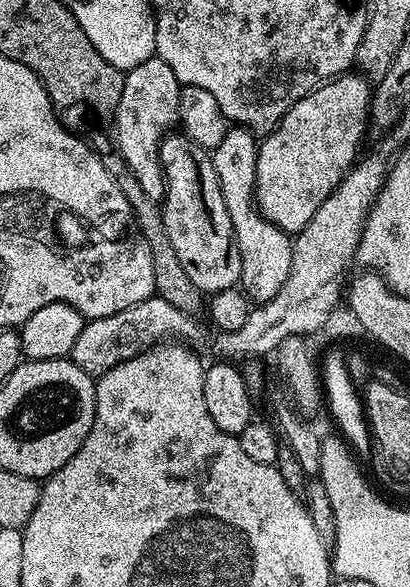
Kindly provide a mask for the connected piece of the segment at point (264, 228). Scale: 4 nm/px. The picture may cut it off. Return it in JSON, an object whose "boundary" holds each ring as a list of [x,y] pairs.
{"boundary":[[[239,126],[229,127],[222,142],[210,152],[222,199],[233,224],[233,238],[241,256],[239,283],[249,301],[264,304],[288,280],[292,261],[293,237],[269,222],[256,207],[256,167],[258,166],[258,140],[253,133]]]}

